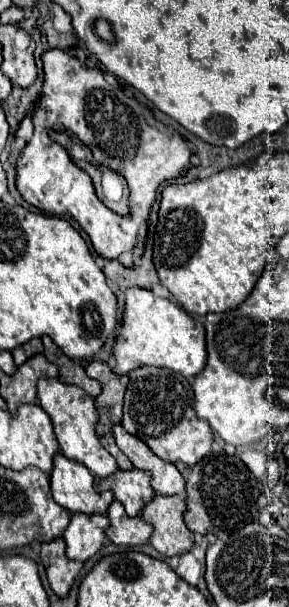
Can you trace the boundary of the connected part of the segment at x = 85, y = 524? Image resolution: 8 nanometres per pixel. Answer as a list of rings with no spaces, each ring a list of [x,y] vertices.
[[[72,514],[70,524],[62,534],[66,542],[66,556],[80,562],[94,556],[102,548],[106,526],[108,516],[104,514]]]

